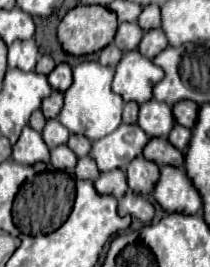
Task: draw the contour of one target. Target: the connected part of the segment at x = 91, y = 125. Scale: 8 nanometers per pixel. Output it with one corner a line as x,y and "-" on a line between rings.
82,62
74,68
74,82
64,92
64,108
58,116
58,120
72,134
82,134
90,140
98,140
98,138
114,132
120,126
124,100
122,100
122,96
112,92
112,88
110,88
112,76
114,76
114,68
102,66
100,62

